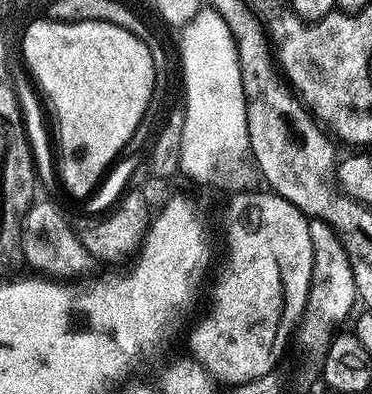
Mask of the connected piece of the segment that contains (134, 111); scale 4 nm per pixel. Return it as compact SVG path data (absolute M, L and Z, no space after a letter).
M42 21L29 23L23 40L21 36L21 58L46 101L51 101L55 118L59 121L57 174L62 189L67 189L75 198L87 198L102 180L103 173L110 168L115 154L122 152L123 145L131 136L131 130L132 134L138 131L140 115L148 113L145 92L156 89L157 70L149 64L149 51L145 42L125 32L125 28L117 28L108 22Z

